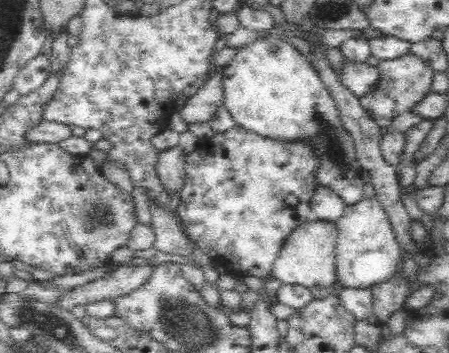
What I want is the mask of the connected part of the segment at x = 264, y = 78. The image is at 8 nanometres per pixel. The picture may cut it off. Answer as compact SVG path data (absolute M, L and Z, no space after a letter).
M266 33L250 41L239 47L219 72L222 73L223 104L236 124L274 139L313 139L314 148L322 158L319 185L338 194L347 206L364 199L364 175L355 156L353 139L341 124L331 93L310 61L285 36Z

